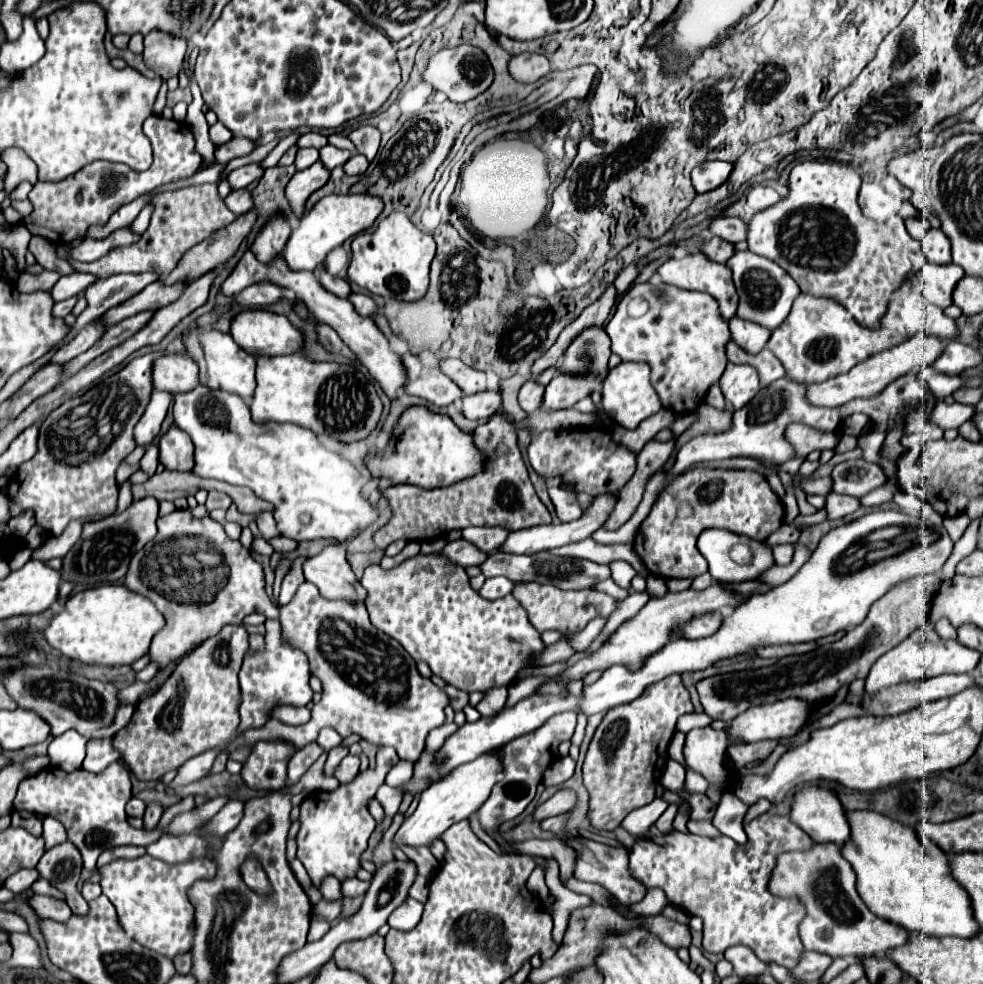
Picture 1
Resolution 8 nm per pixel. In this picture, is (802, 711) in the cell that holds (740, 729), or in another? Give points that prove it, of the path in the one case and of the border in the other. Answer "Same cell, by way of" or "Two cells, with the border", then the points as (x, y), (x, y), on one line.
Same cell, by way of (770, 715)

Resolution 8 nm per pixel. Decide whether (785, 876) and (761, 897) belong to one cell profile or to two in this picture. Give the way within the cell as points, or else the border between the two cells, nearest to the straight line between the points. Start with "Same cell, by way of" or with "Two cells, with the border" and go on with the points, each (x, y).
Two cells, with the border (801, 900), (797, 897), (780, 897), (774, 895), (768, 889), (769, 882), (773, 877), (773, 870), (777, 866), (778, 857), (785, 852), (797, 851)

